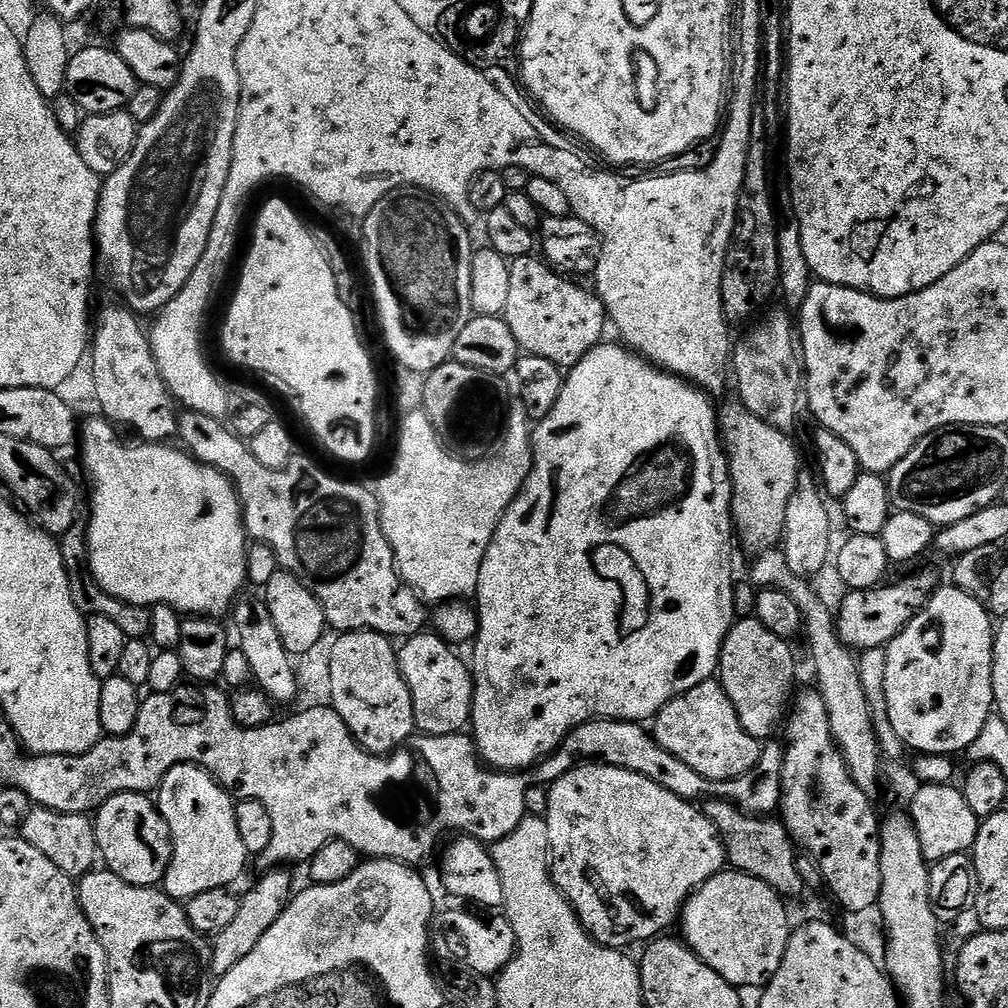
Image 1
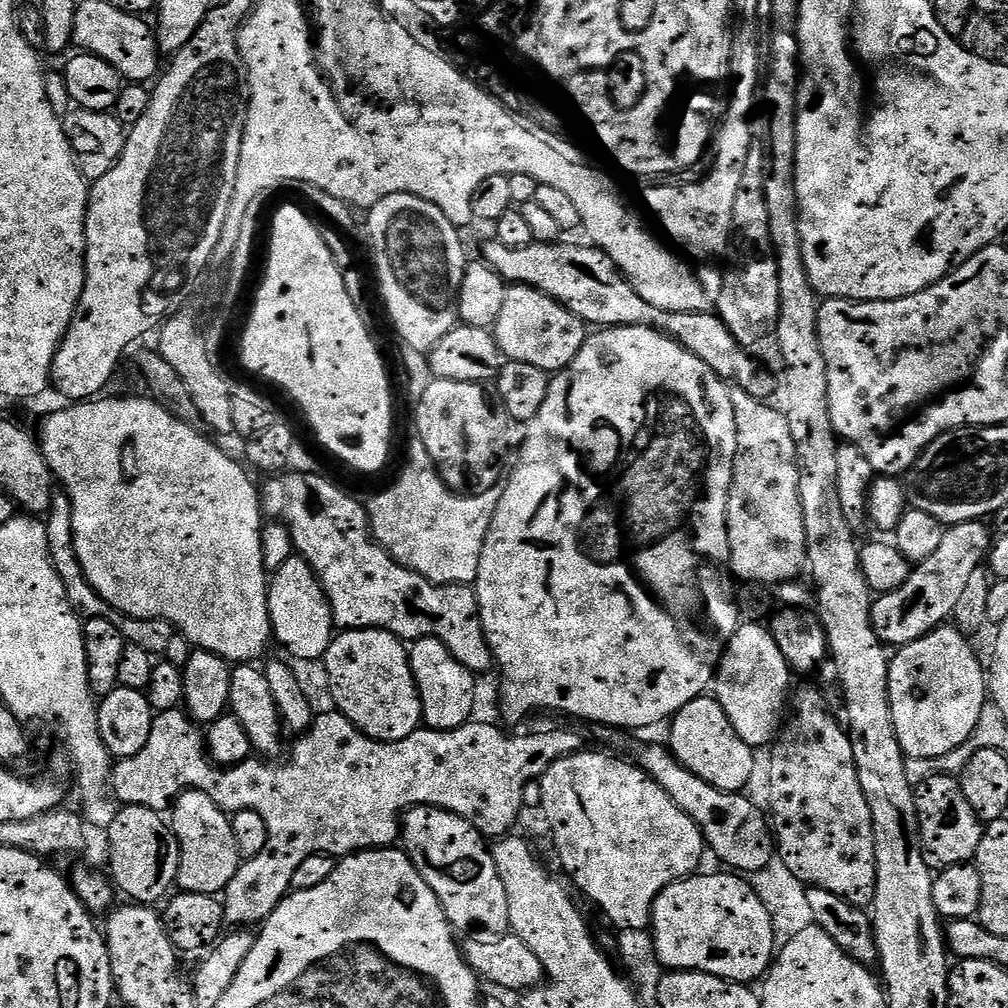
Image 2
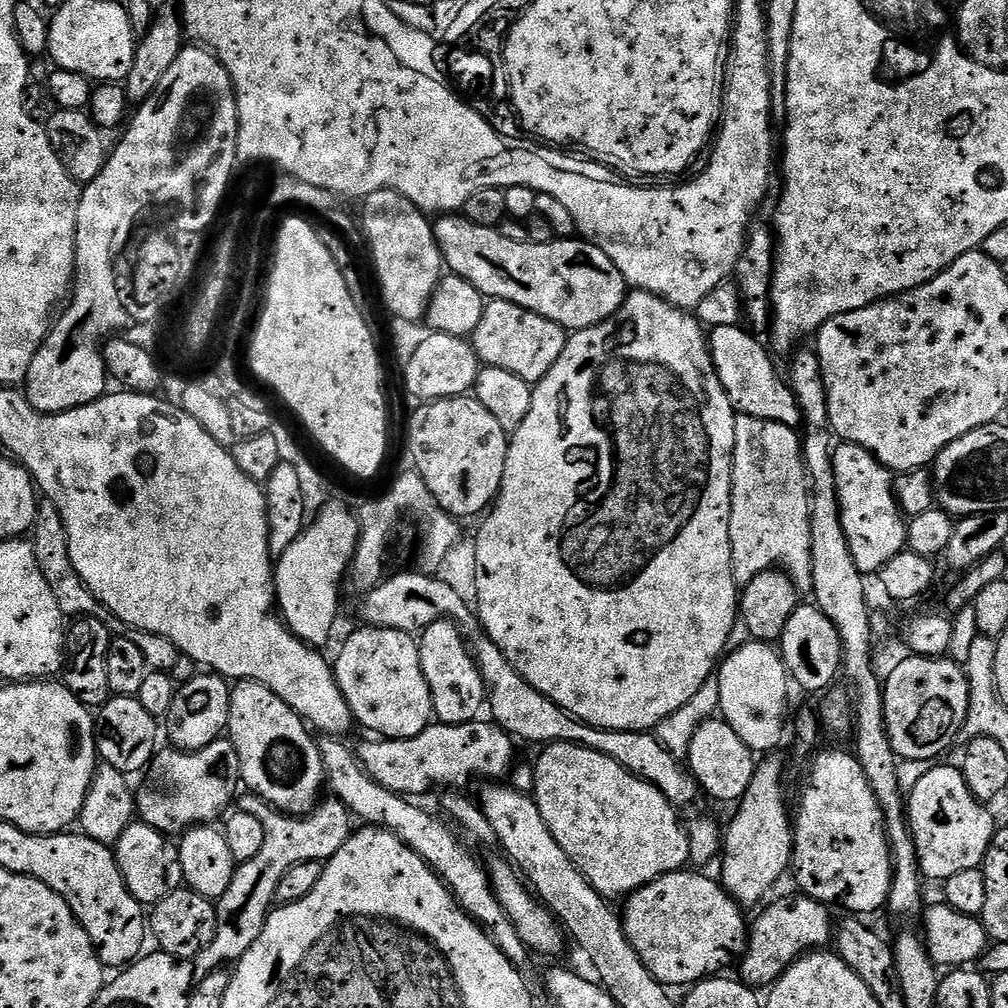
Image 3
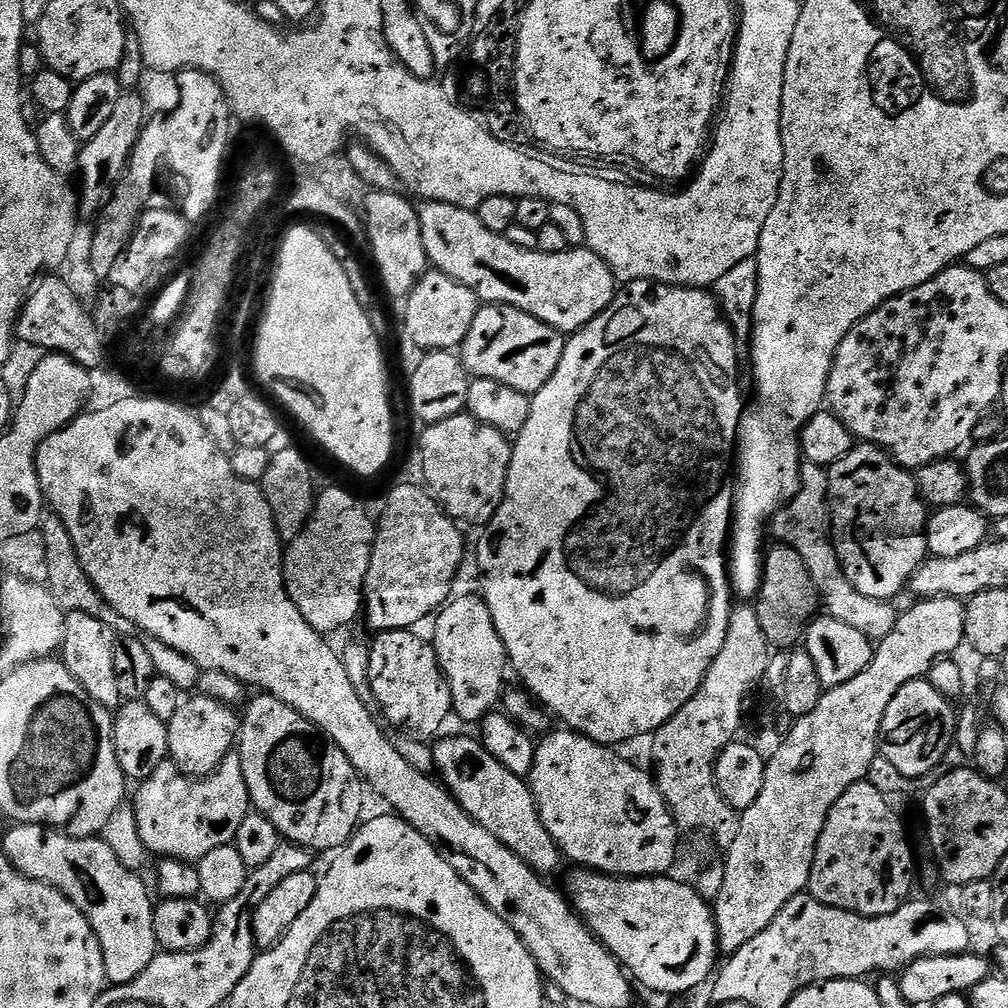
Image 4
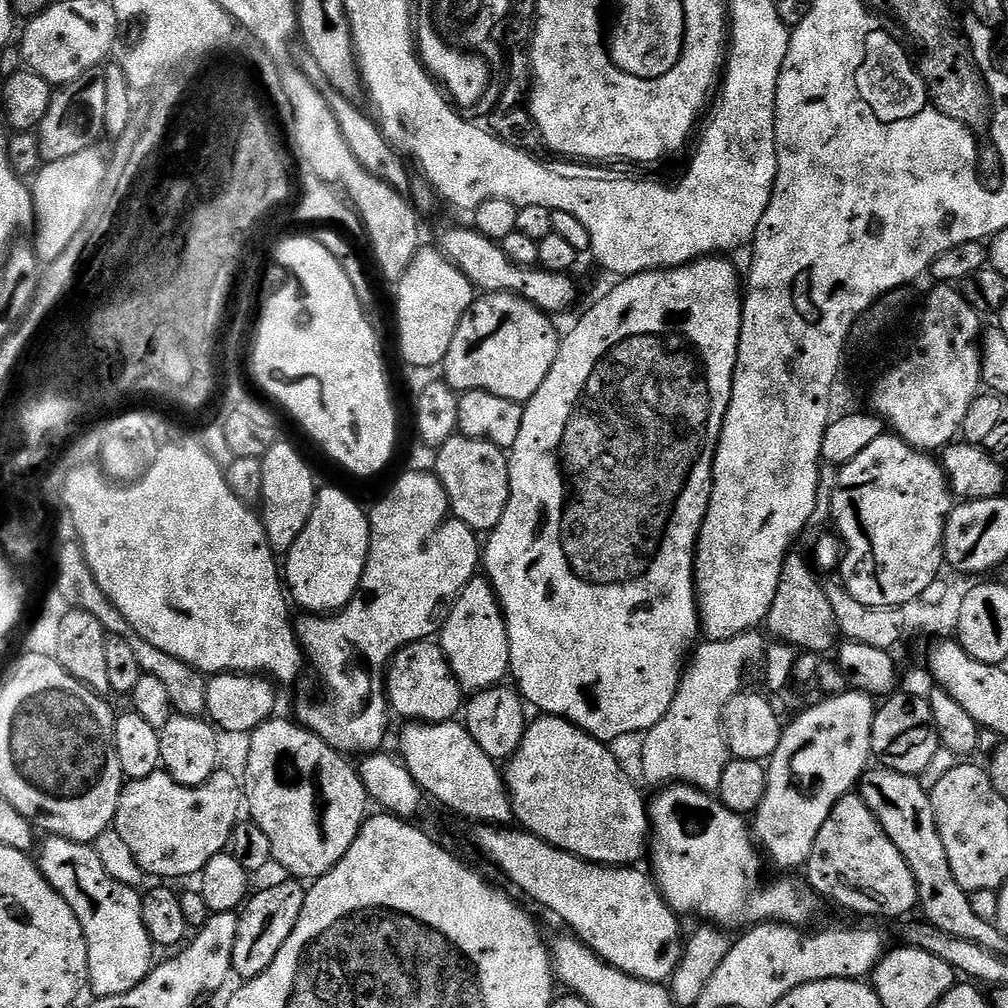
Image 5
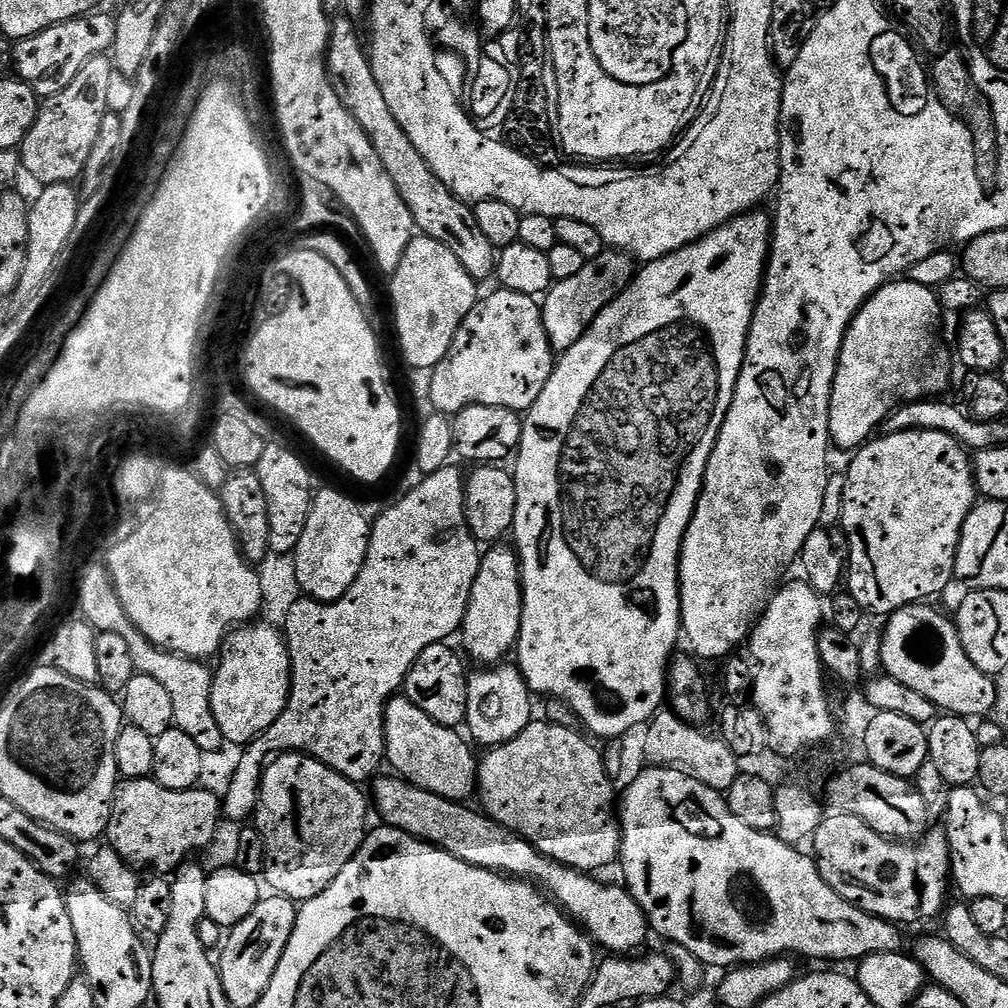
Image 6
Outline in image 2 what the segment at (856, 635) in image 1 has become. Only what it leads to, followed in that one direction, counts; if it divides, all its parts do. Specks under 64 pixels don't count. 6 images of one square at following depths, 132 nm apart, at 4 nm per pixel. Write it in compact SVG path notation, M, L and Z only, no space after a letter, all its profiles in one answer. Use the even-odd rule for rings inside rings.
M971 520L945 527L938 550L915 565L898 590L879 593L873 599L872 625L881 644L903 646L914 642L941 627L953 615L970 574L982 567L992 551L994 532L986 525L984 520Z

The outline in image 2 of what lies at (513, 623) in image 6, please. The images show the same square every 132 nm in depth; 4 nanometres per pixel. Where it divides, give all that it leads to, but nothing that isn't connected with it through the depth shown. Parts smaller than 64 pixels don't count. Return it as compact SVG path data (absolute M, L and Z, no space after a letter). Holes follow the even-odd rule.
M427 636L415 641L408 653L408 661L416 689L420 691L422 720L427 727L436 728L439 732L449 732L473 719L477 677L466 666L462 666L462 662L458 662L458 658L450 654L450 650L446 650L441 640Z

